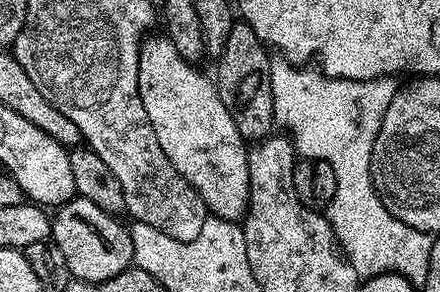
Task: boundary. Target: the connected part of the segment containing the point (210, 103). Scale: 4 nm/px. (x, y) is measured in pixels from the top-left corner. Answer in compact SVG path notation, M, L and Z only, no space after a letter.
M150 33L141 43L139 52L139 96L143 100L143 112L151 120L151 128L155 128L155 136L159 140L159 148L171 160L174 168L185 177L187 184L203 200L206 211L214 218L231 220L240 223L245 217L245 209L249 203L249 152L247 143L242 138L239 128L235 128L235 120L231 120L231 112L227 112L227 104L217 91L217 83L209 78L194 63L183 60L175 50L175 44L166 38L164 33Z

